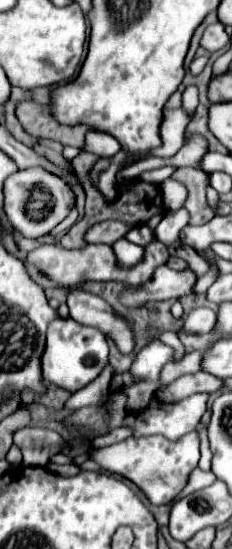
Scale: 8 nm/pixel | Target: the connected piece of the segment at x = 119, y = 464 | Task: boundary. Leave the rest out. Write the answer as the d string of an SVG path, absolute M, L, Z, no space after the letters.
M193 431L185 435L181 441L173 443L163 439L161 435L151 437L129 437L121 443L103 447L103 449L89 449L93 461L97 461L103 469L111 473L121 473L123 477L131 479L153 505L163 505L173 501L181 489L185 487L189 473L199 463L199 433Z

